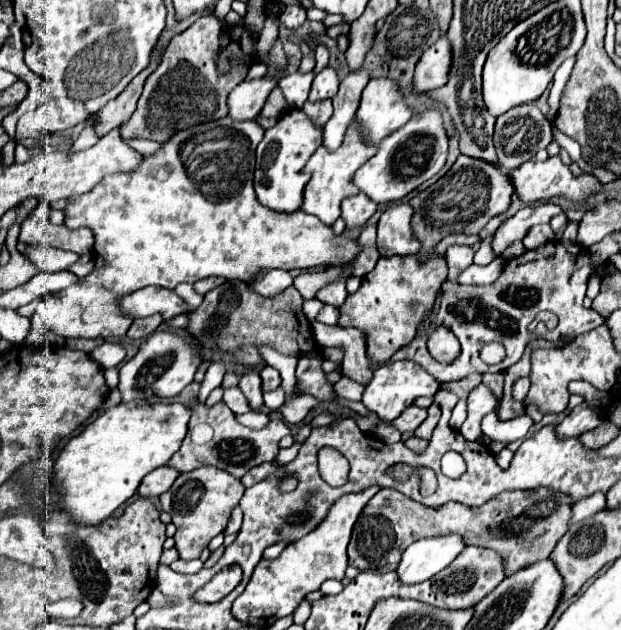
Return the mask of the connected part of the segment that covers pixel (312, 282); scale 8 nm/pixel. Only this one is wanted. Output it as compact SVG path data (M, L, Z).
M329 267L318 272L306 270L306 272L302 272L302 275L298 275L294 279L294 287L300 291L304 299L312 299L318 289L321 289L330 281L338 279L342 271L344 271L344 267Z

